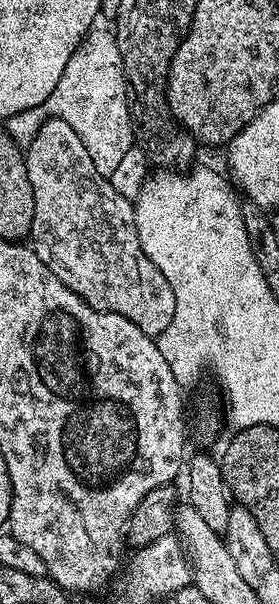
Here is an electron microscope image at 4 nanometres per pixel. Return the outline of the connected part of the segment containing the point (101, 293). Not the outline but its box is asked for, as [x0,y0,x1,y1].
[25,118,175,337]

